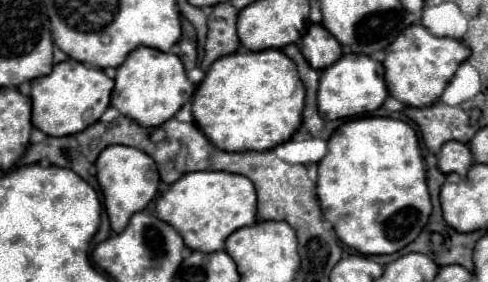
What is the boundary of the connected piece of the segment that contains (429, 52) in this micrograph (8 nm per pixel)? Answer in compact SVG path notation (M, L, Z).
M411 24L389 44L389 48L385 48L383 66L389 94L407 106L429 106L439 100L447 82L453 78L459 64L469 58L469 54L471 50L461 40L433 36L425 26Z

